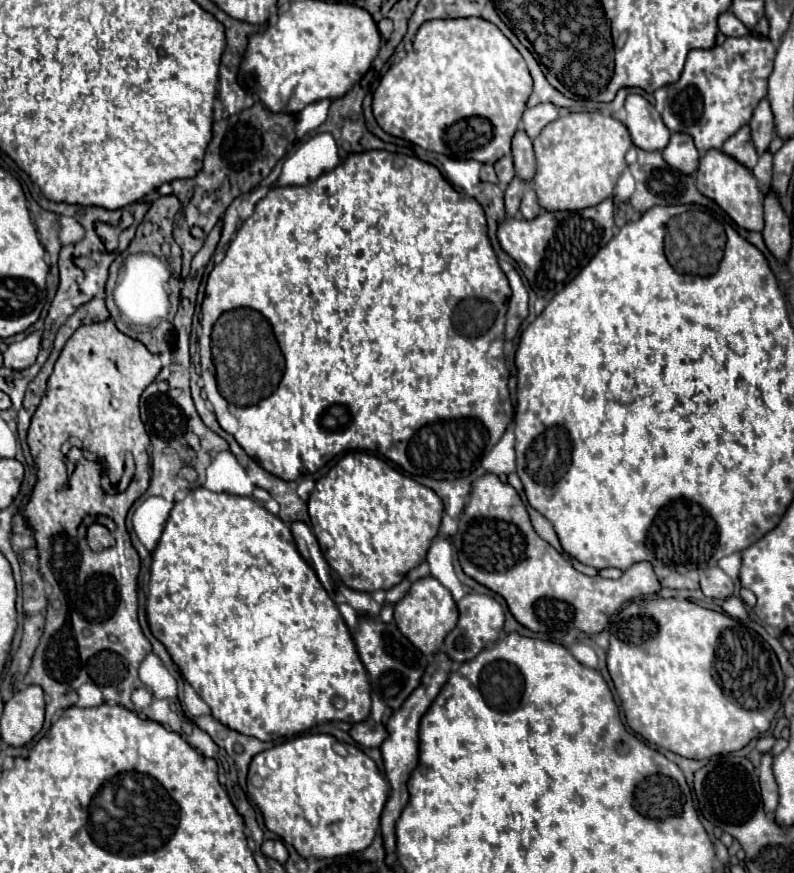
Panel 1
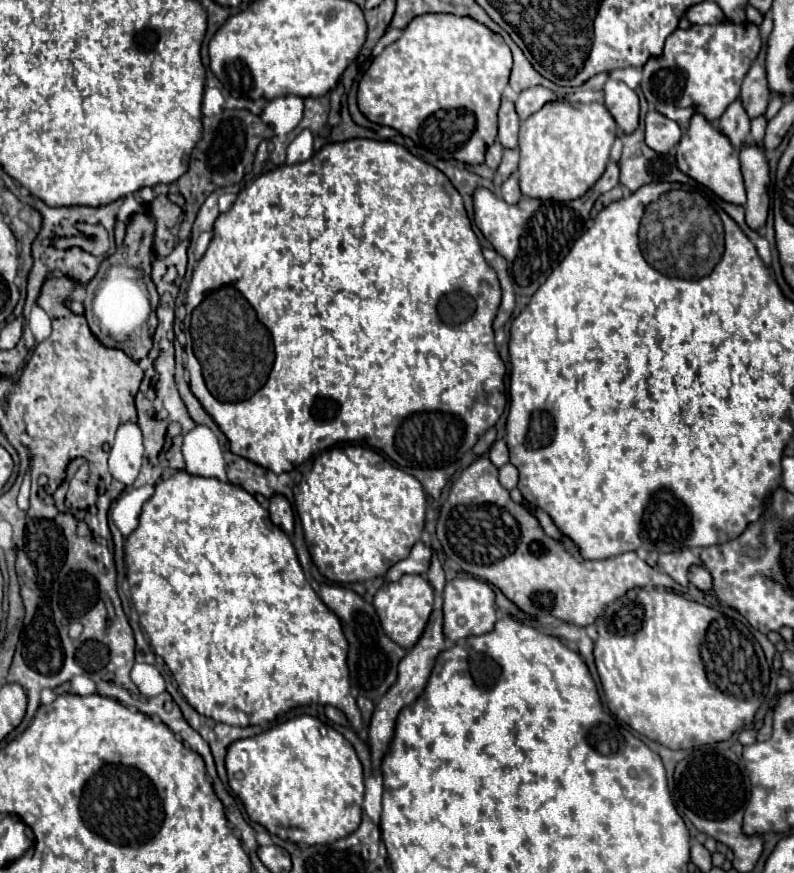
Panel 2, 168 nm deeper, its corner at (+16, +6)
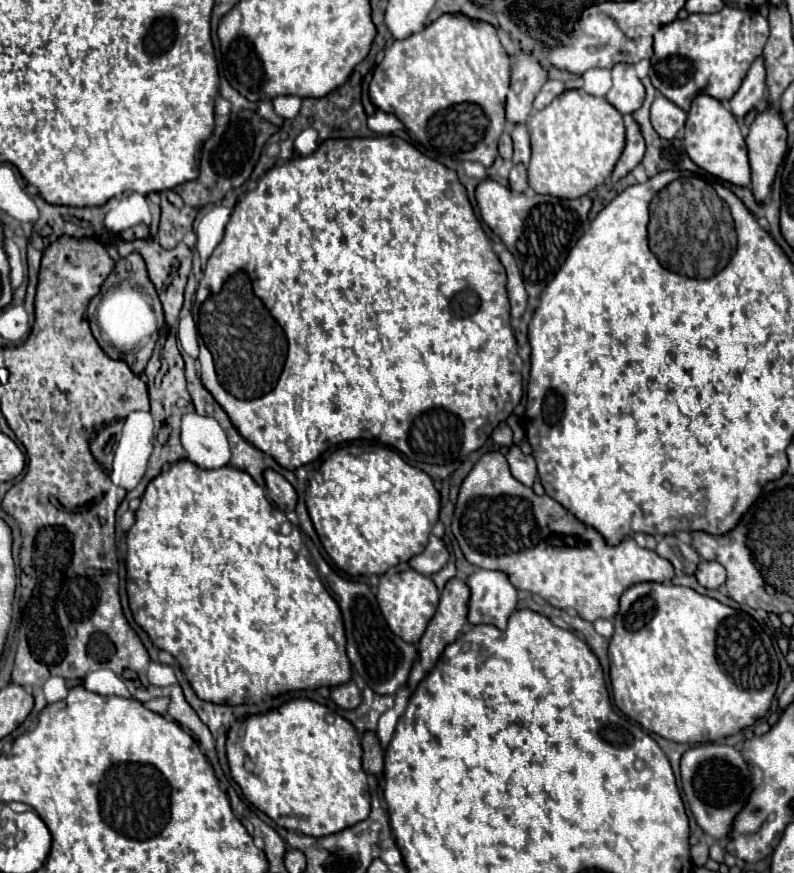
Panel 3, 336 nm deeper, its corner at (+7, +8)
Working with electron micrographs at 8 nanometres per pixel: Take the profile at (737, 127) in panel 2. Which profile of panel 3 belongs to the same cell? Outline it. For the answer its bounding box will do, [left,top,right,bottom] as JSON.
[729,58,767,118]

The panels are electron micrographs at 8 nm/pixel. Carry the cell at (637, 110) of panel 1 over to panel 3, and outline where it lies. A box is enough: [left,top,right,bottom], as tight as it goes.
[605,64,645,114]

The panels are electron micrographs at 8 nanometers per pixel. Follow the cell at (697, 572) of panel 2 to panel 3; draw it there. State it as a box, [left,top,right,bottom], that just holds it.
[695,560,725,588]

